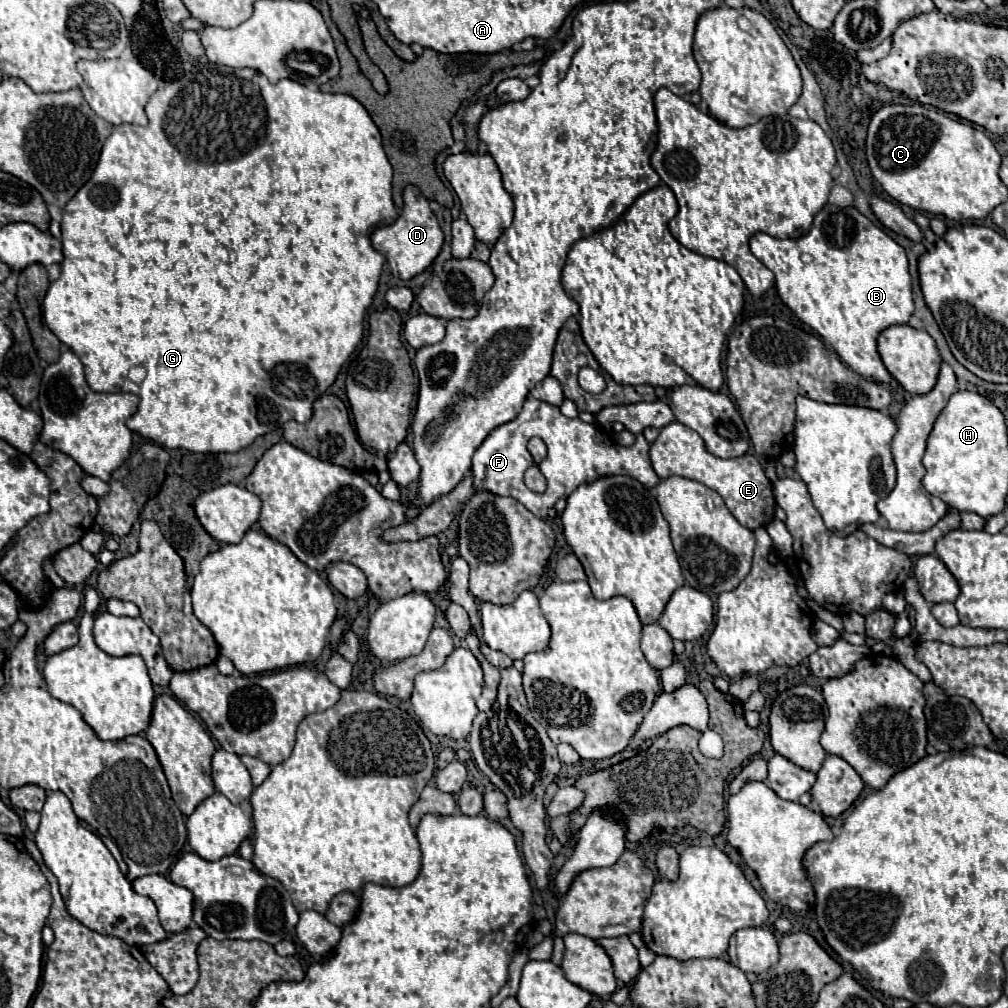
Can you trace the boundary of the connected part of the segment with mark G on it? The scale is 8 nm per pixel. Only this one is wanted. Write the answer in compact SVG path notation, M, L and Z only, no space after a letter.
M202 58L194 64L194 68L184 78L166 84L166 88L156 90L146 104L146 114L150 120L148 126L134 126L134 124L114 126L112 134L106 138L104 146L102 146L100 160L98 160L98 166L96 166L92 178L64 206L64 216L62 216L62 252L64 252L62 274L56 282L50 284L50 288L46 292L44 318L46 318L48 328L60 338L60 342L64 342L84 364L84 374L86 374L88 386L92 390L96 390L96 392L131 392L140 398L138 412L126 422L126 426L132 432L138 432L144 438L150 438L152 442L156 442L164 448L186 448L190 452L210 452L210 454L238 452L238 450L250 446L256 440L256 436L262 436L266 432L276 430L282 422L286 422L290 418L296 422L308 422L312 418L312 404L334 384L340 368L344 366L348 356L356 350L356 346L362 342L364 314L366 314L366 308L372 304L372 298L378 290L380 272L382 272L382 266L386 262L386 258L372 248L370 236L376 228L388 226L398 218L396 206L392 202L392 166L384 154L382 136L380 136L378 126L372 122L370 114L366 112L366 108L356 98L352 98L348 94L326 94L326 92L310 90L310 88L306 88L306 86L302 86L290 78L284 78L284 80L278 80L276 84L272 84L272 82L268 82L268 78L264 74L260 74L258 70L252 70L252 68L234 70L228 66L212 64L212 62Z

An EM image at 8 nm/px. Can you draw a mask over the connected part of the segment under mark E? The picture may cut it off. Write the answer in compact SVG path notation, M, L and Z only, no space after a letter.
M670 422L668 426L664 426L660 430L660 436L650 444L650 464L652 464L654 472L658 474L658 478L662 478L662 480L670 478L670 476L682 476L682 478L696 480L696 482L702 482L704 486L712 488L714 492L718 492L724 498L724 502L726 502L728 510L734 514L734 518L750 530L756 530L762 524L766 526L768 522L774 520L776 500L772 494L772 484L766 478L760 462L750 454L724 460L724 458L718 458L718 456L706 452L702 438L680 422Z

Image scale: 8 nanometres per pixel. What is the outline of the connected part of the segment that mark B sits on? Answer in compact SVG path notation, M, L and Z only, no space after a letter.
M826 204L814 218L812 230L798 240L780 240L764 232L758 232L750 240L752 254L776 276L776 288L782 302L810 328L814 328L826 344L830 344L838 356L858 374L872 378L874 382L890 382L892 376L886 370L878 350L876 338L882 330L894 324L908 324L914 312L912 278L908 272L908 258L900 244L896 244L884 230L870 222L856 208L838 208Z

